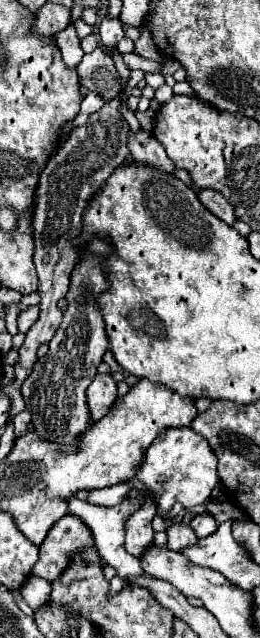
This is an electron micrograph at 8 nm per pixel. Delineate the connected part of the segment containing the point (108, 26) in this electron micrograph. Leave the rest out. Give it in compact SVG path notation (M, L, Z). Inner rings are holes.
M104 16L98 32L100 32L100 40L102 40L104 46L116 46L124 38L124 30L122 30L120 18Z

